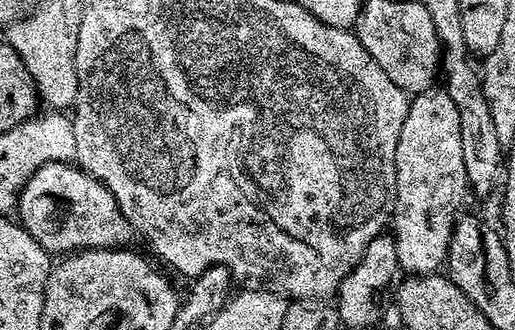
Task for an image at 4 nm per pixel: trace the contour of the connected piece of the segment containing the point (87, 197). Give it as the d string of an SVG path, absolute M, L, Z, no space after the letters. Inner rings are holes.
M65 161L47 162L29 178L19 193L17 220L52 255L70 255L81 249L118 249L137 237L109 187Z

